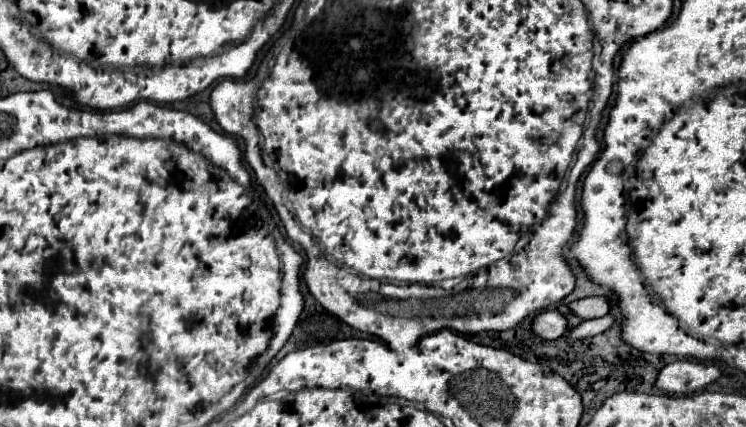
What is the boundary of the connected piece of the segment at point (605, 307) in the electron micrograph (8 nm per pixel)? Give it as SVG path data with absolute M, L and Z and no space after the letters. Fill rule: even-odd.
M590 296L590 298L582 298L582 300L572 302L570 308L580 318L590 320L590 318L602 318L602 316L606 316L610 312L610 302L604 296Z

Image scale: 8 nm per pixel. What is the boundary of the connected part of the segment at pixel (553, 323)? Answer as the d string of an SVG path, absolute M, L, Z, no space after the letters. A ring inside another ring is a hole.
M548 310L548 312L542 312L534 324L532 324L534 332L540 336L540 338L546 338L546 340L558 340L562 338L566 332L568 332L568 320L556 312L556 310Z

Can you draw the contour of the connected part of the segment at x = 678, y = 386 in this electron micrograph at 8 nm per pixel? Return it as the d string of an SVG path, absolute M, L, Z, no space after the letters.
M676 360L664 366L658 374L656 386L668 394L692 394L702 390L720 376L720 366L714 362L698 360Z

